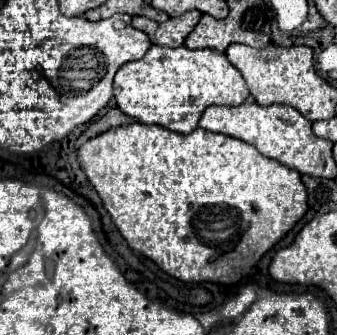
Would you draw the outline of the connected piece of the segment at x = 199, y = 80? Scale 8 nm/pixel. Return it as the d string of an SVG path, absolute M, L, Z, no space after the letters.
M152 45L148 49L148 53L138 59L138 61L130 61L124 63L116 77L114 77L114 97L118 101L118 107L134 117L140 123L156 123L162 125L170 131L176 133L190 133L198 127L198 119L202 115L202 111L210 105L240 105L246 97L248 97L248 87L240 75L240 71L236 67L230 65L230 61L226 59L224 53L216 51L216 49L188 49L188 47L176 47L176 49L164 49Z

